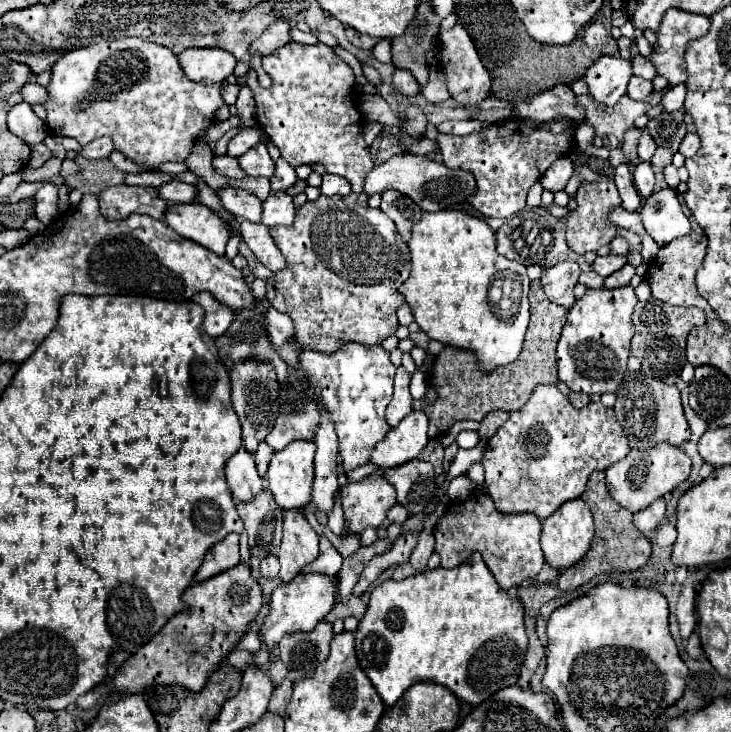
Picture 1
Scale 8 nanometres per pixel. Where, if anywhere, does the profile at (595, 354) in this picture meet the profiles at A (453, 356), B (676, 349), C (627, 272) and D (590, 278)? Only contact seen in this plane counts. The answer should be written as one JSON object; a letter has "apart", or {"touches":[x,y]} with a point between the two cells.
{"A":{"touches":[557,344]},"B":{"touches":[633,327]},"C":{"touches":[616,287]},"D":{"touches":[595,288]}}

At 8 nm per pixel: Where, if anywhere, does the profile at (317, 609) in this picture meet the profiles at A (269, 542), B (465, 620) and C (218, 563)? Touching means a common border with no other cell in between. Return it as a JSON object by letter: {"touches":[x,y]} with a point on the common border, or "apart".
{"A":"apart","B":"apart","C":"apart"}

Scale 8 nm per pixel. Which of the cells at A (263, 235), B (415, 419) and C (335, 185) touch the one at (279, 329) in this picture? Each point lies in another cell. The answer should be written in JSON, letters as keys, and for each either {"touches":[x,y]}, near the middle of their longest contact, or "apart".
{"A":"apart","B":"apart","C":"apart"}

